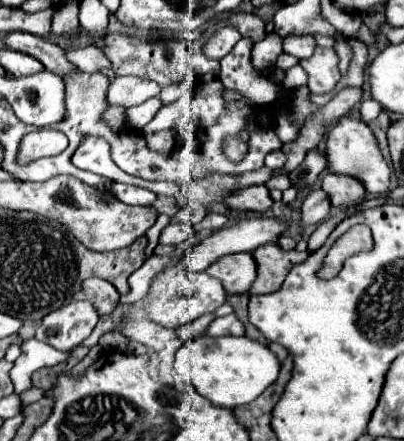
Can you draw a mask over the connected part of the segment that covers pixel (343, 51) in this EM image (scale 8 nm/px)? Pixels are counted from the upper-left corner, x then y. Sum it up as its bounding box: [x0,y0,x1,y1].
[334,34,352,74]

